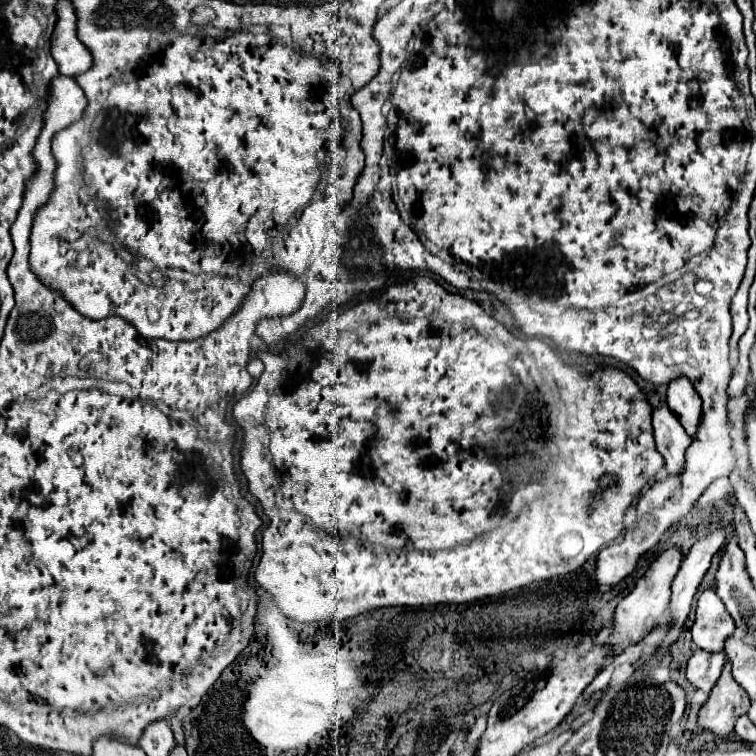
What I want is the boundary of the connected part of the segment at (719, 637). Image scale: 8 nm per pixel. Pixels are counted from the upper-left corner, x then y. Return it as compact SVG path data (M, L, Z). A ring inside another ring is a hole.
M705 588L697 602L697 618L693 622L693 646L707 652L723 650L725 638L735 632L735 622L715 588Z

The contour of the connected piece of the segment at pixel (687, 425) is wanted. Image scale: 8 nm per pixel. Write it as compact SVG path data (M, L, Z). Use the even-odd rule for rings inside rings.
M679 378L669 384L667 406L671 408L671 412L677 414L685 432L689 436L695 436L703 412L701 412L701 398L695 392L695 388L691 388L691 382L687 378Z

